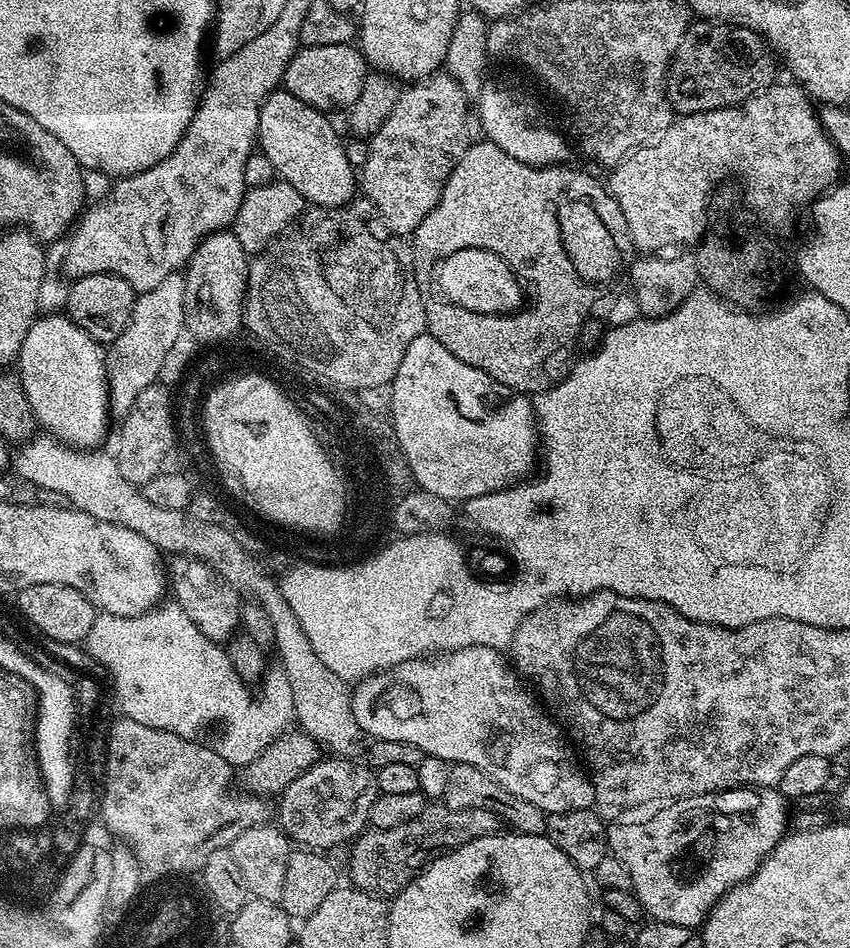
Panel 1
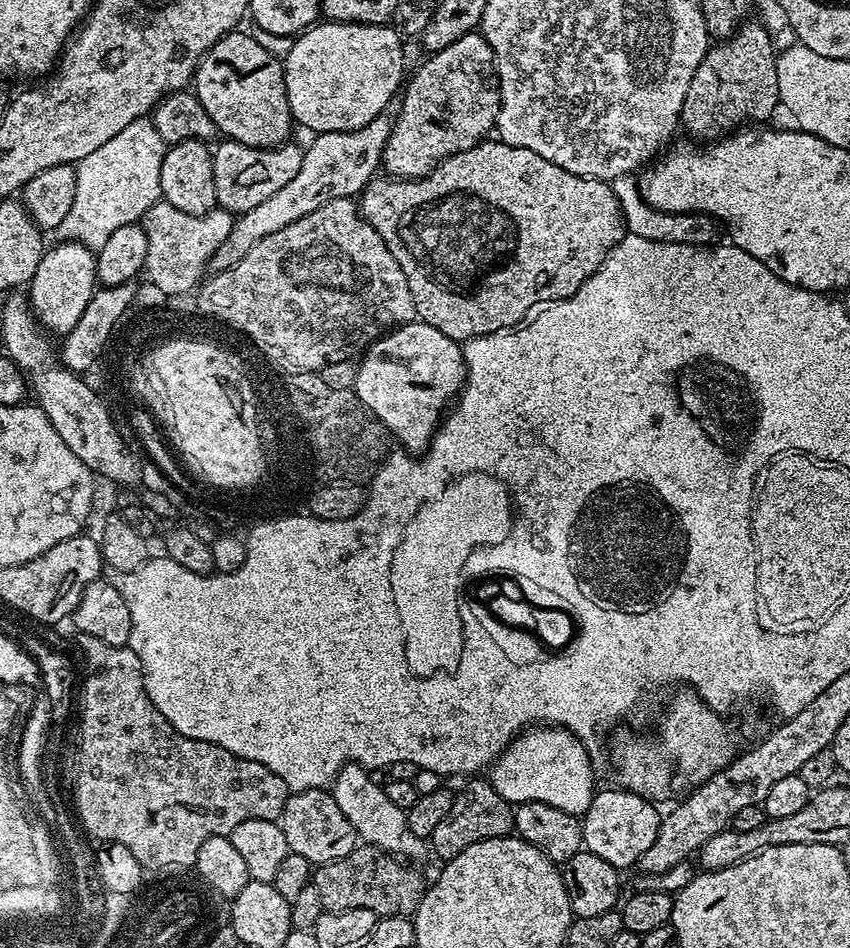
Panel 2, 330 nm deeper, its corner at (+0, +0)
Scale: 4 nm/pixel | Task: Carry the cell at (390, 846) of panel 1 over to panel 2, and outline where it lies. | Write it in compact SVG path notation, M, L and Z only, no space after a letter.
M357 846L353 852L346 854L346 858L338 858L338 862L317 867L311 873L310 885L317 891L325 912L361 908L370 910L377 918L411 917L426 891L426 880L408 864L411 863L397 858L391 852L383 852L381 848Z

